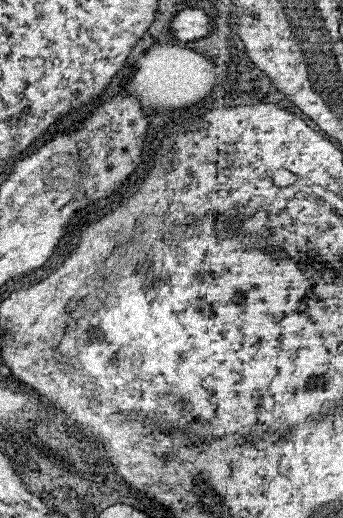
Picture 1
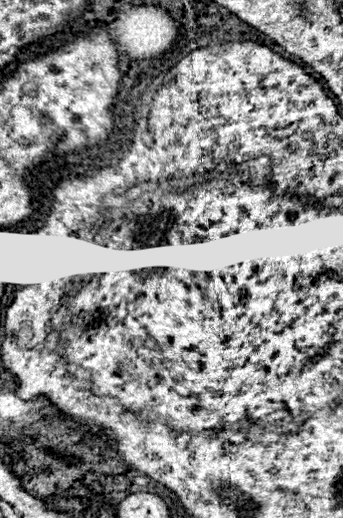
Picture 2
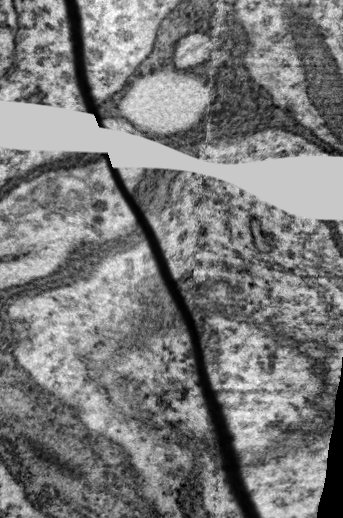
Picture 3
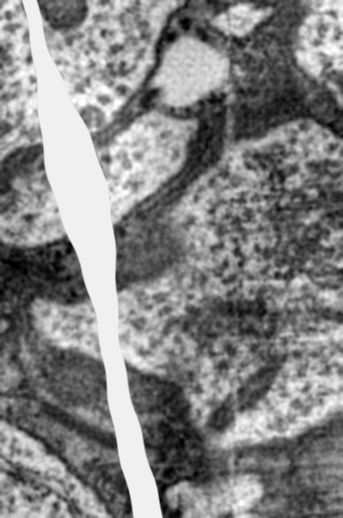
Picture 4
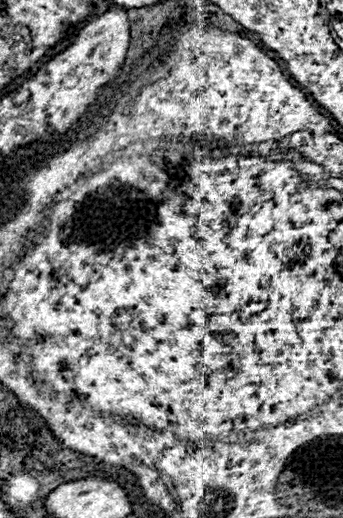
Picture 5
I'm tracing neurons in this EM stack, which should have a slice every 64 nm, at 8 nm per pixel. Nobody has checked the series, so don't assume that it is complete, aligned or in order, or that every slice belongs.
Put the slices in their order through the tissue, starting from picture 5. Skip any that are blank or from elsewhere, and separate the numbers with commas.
5, 2, 1, 3, 4

